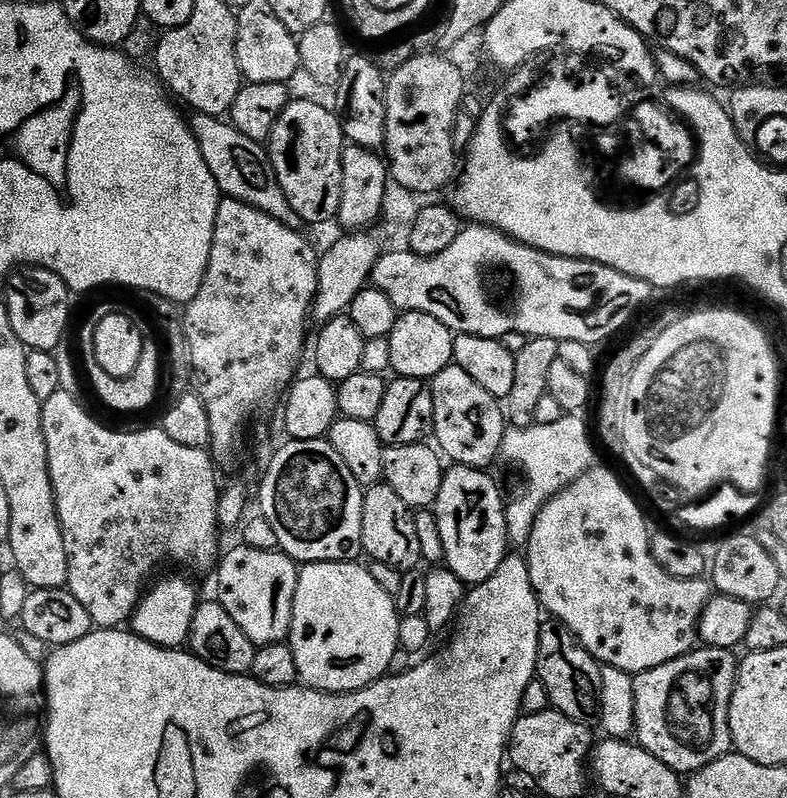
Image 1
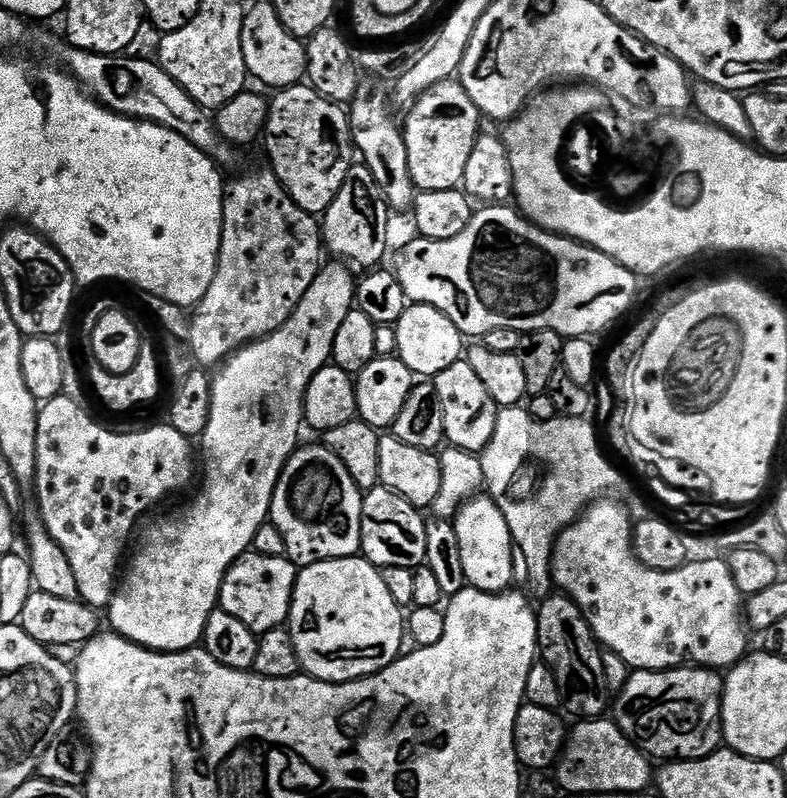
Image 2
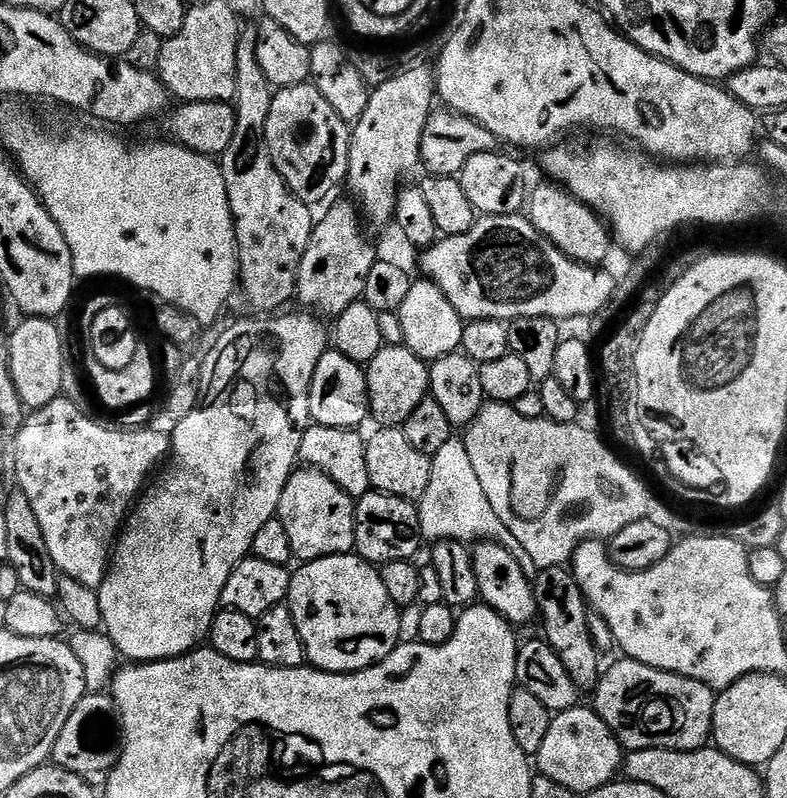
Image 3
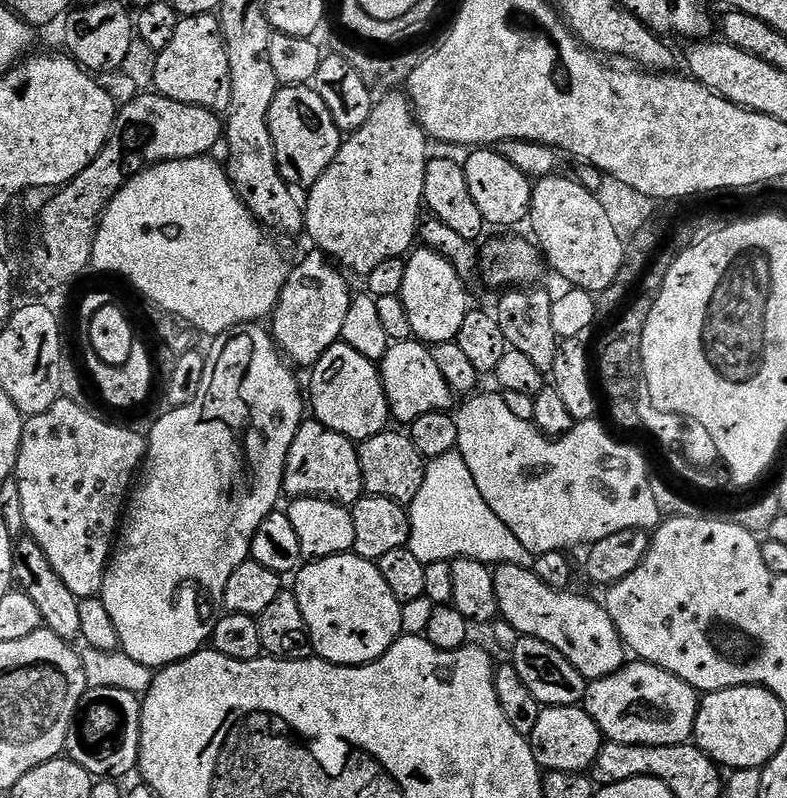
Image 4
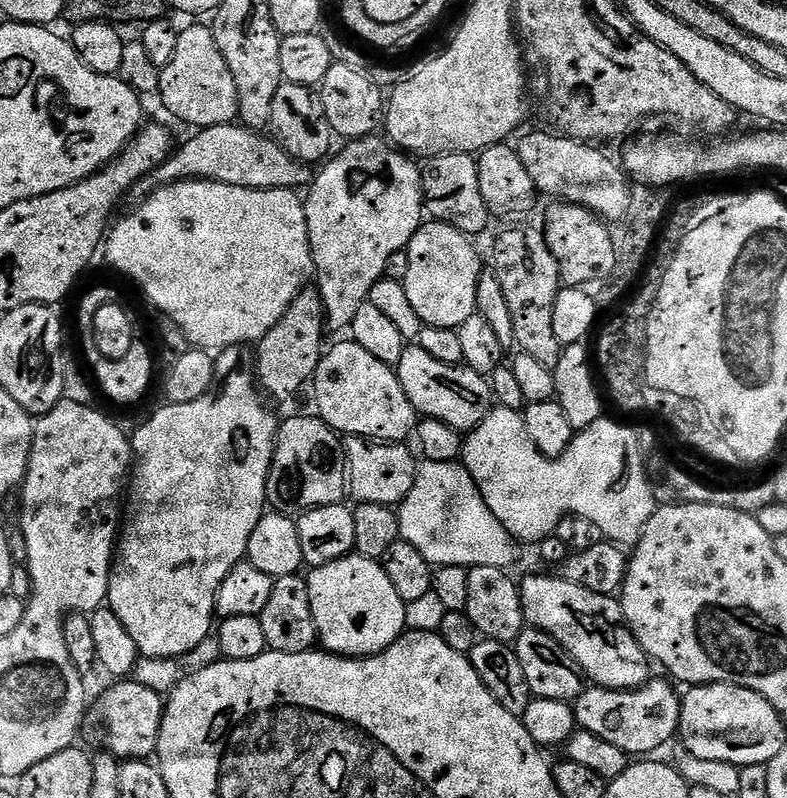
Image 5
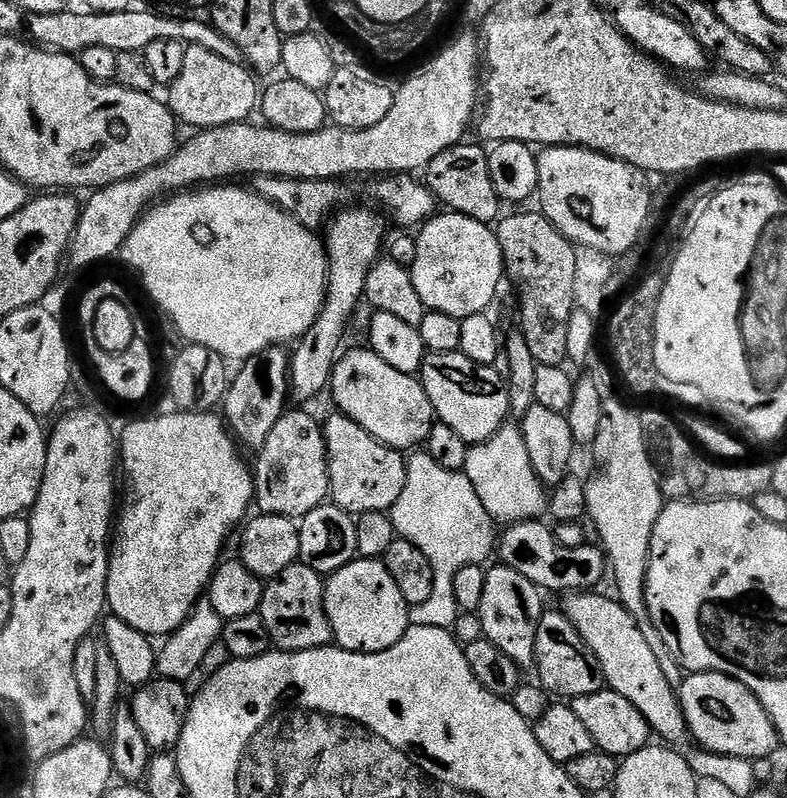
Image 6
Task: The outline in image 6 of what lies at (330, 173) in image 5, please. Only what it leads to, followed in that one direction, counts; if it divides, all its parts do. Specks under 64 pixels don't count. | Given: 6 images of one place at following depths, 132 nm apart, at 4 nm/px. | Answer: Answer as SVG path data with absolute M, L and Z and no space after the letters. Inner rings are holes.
M347 208L337 211L326 228L328 285L320 316L316 325L300 337L290 352L288 387L293 401L312 400L323 392L325 395L326 389L331 385L332 371L345 347L344 335L348 332L348 323L351 322L356 307L364 300L366 274L370 274L377 260L381 259L386 244L386 220L379 211L376 213L368 208Z

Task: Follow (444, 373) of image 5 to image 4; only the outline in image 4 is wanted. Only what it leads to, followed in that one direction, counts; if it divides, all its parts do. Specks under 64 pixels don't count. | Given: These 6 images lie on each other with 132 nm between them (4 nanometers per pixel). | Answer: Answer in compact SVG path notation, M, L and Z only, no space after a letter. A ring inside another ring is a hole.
M415 338L389 343L388 352L379 361L378 371L391 419L404 424L400 426L410 426L415 420L422 418L422 414L448 412L453 407L454 394L450 386L446 386L446 378L442 378L438 371L431 347Z

